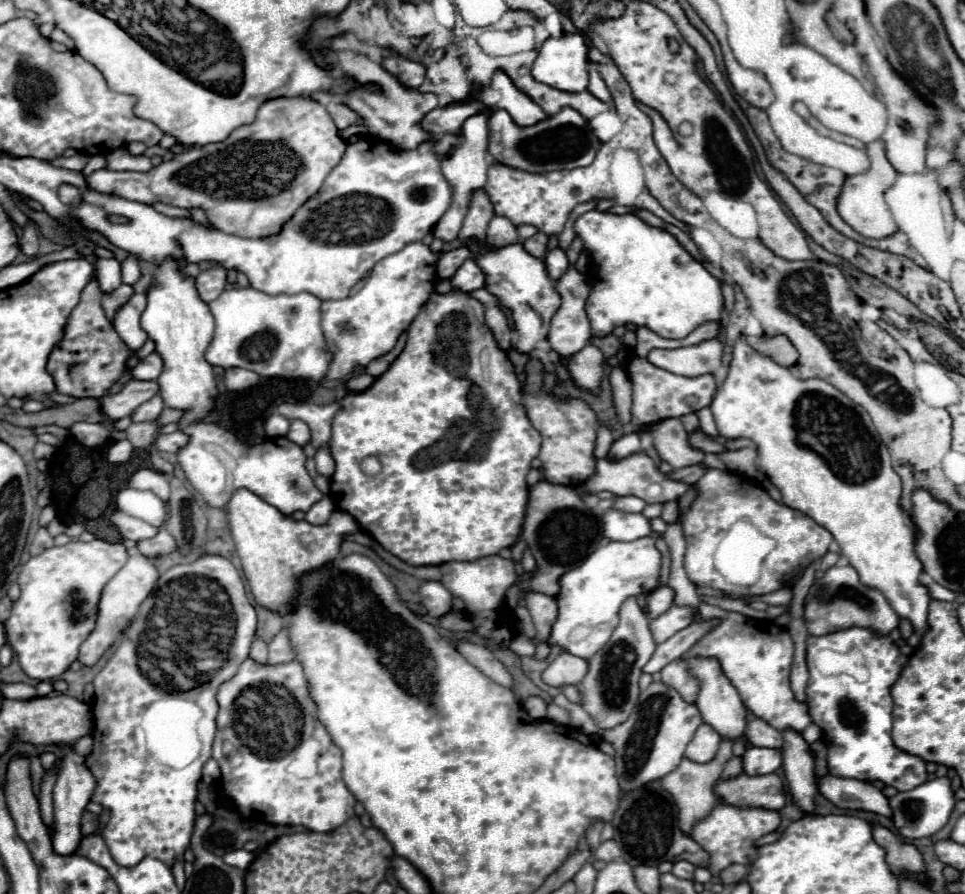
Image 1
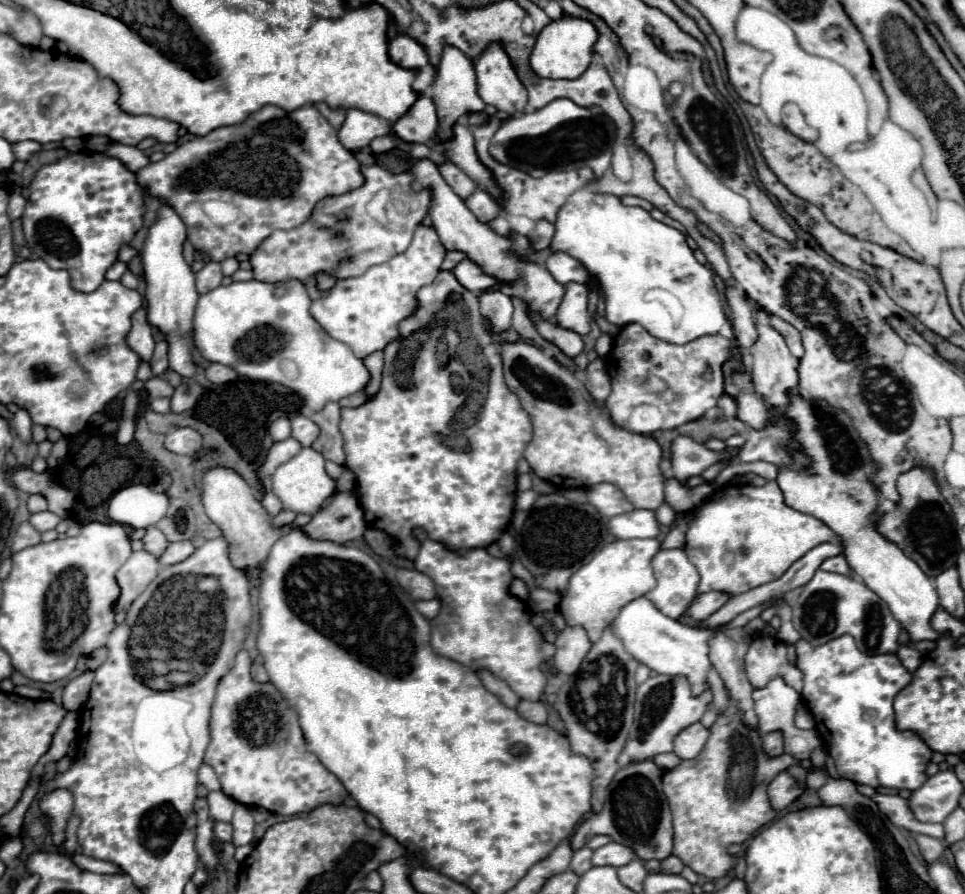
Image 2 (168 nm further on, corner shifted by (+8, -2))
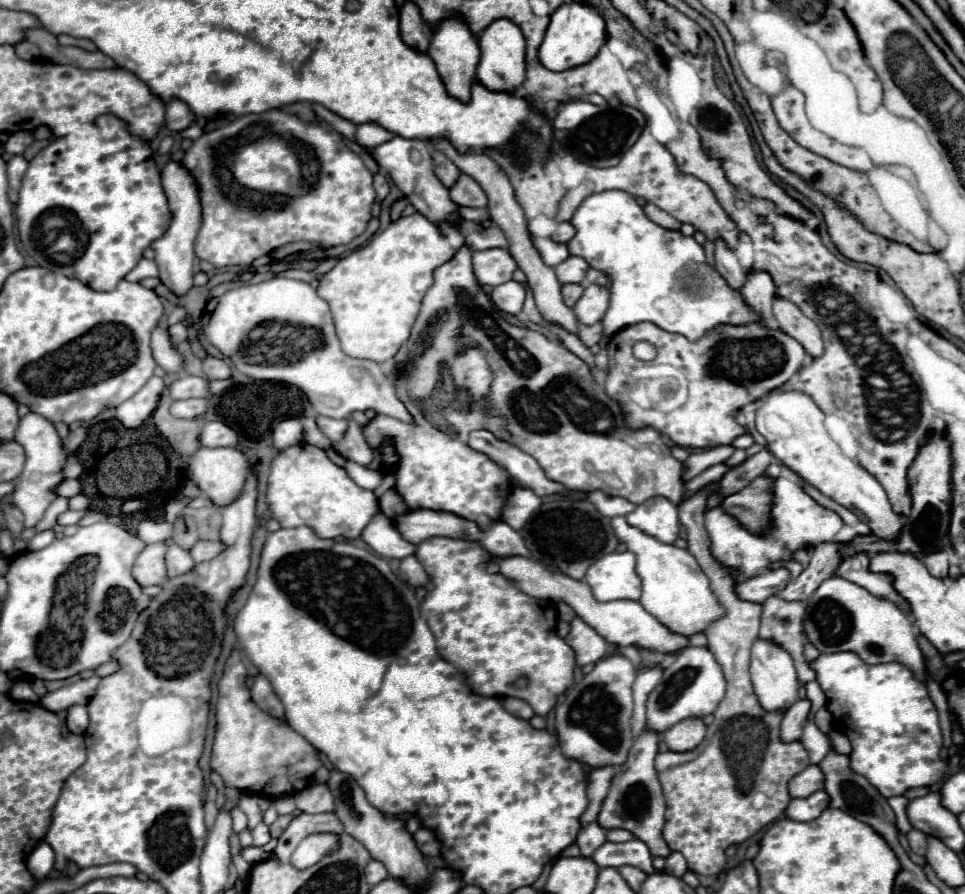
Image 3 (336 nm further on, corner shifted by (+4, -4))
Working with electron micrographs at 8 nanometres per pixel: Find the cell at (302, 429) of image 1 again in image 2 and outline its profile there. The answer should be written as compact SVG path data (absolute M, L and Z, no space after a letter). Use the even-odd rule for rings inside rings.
M305 414L291 418L291 428L293 428L293 438L297 438L303 446L311 446L319 436L319 426Z

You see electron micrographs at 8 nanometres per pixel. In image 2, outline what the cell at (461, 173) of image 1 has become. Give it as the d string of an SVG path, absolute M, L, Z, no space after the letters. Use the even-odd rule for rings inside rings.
M443 46L443 54L439 60L439 66L435 68L435 82L433 82L433 94L437 112L439 112L439 136L443 140L451 138L451 126L459 116L465 116L467 112L481 112L485 110L483 100L477 94L477 80L473 70L473 60L463 54L455 46Z

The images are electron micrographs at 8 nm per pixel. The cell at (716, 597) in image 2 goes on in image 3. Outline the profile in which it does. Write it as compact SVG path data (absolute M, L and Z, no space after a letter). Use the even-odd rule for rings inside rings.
M777 568L777 570L769 570L763 576L755 576L737 584L735 592L741 600L763 604L769 596L779 594L785 588L787 580L789 580L789 572L785 568Z

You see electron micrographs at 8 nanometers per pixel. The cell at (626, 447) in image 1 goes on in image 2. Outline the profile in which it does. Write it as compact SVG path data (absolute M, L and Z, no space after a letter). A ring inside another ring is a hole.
M639 324L623 326L615 340L609 356L605 358L611 372L611 394L605 400L605 406L611 414L611 420L627 428L629 414L639 404L659 404L663 410L663 428L679 428L687 422L701 418L709 408L717 406L717 400L723 396L725 378L723 364L733 358L735 340L721 334L701 336L689 344L671 344L651 336Z

